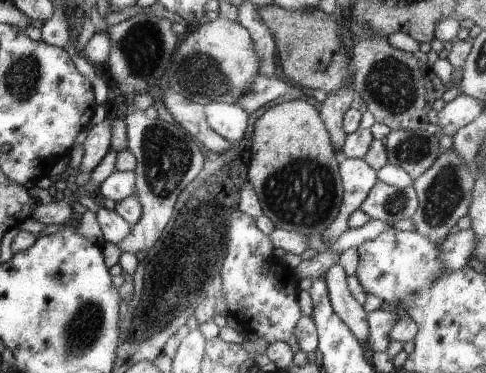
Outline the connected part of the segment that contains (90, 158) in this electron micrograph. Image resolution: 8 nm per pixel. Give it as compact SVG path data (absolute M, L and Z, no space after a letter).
M110 119L98 122L90 128L82 146L84 155L78 173L91 173L112 149Z

